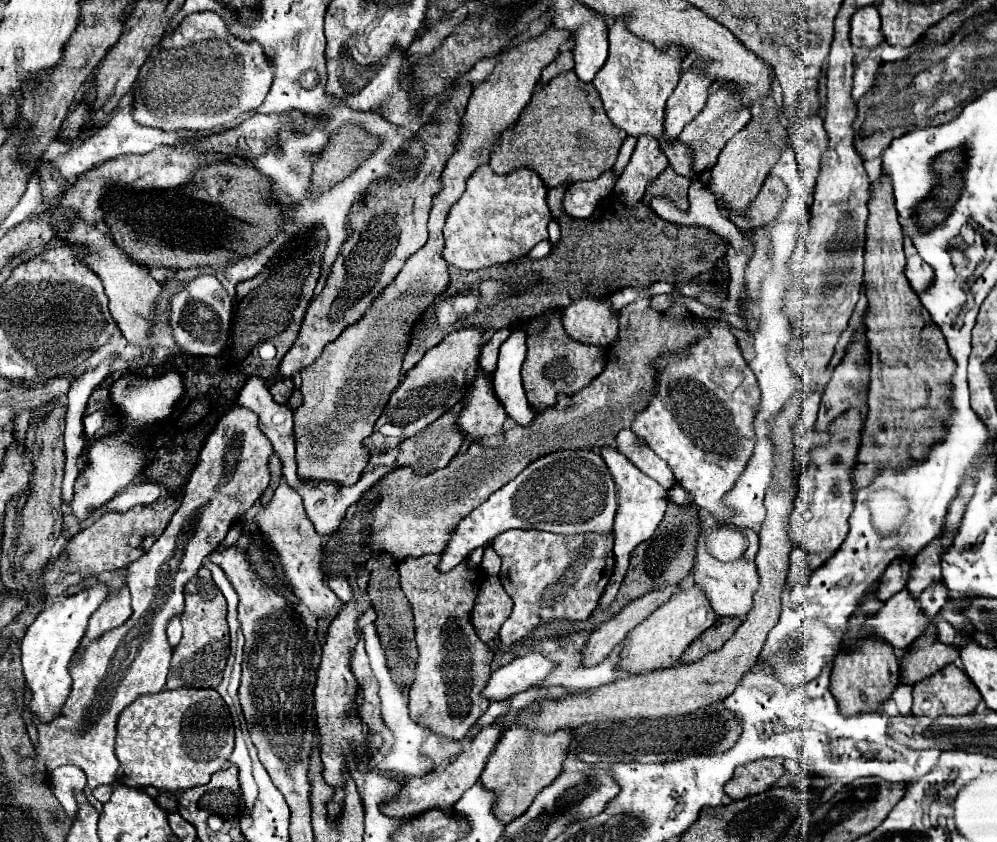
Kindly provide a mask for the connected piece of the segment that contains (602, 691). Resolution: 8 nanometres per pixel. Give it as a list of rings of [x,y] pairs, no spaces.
[[[794,398],[786,404],[786,408],[774,418],[772,422],[772,442],[776,446],[776,470],[774,470],[774,478],[780,480],[780,484],[784,484],[784,492],[770,492],[766,496],[766,520],[760,532],[760,550],[756,554],[756,570],[758,570],[758,590],[754,592],[754,604],[752,610],[746,614],[746,620],[740,624],[740,628],[734,632],[734,636],[716,652],[710,652],[708,656],[704,656],[698,662],[692,664],[684,664],[684,666],[672,666],[660,672],[650,672],[650,674],[642,674],[642,676],[626,676],[626,678],[618,678],[612,684],[604,684],[600,688],[592,688],[592,690],[582,690],[570,696],[562,696],[558,700],[544,700],[542,704],[538,704],[540,708],[534,710],[532,706],[524,706],[520,710],[508,710],[506,714],[502,714],[496,722],[504,728],[514,726],[516,722],[526,724],[528,730],[538,730],[544,734],[552,734],[556,730],[564,730],[564,728],[578,728],[582,724],[592,724],[592,722],[604,722],[604,720],[626,720],[626,718],[662,718],[662,716],[678,716],[678,714],[690,714],[698,708],[706,708],[712,704],[722,702],[722,698],[726,698],[740,682],[740,678],[756,664],[756,658],[766,642],[766,636],[770,632],[772,626],[776,626],[778,618],[780,618],[780,596],[784,592],[786,586],[786,572],[788,572],[788,556],[790,556],[790,548],[788,546],[788,520],[792,514],[792,504],[796,498],[794,492],[794,482],[788,484],[788,466],[792,462],[792,422],[796,422],[796,416],[800,412],[800,398]]]

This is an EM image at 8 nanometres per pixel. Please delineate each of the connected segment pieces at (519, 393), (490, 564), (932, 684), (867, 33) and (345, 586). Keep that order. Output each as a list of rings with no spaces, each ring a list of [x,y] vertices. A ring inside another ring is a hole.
[[[514,328],[510,338],[500,346],[498,366],[494,370],[494,394],[504,406],[506,414],[520,426],[534,422],[536,412],[526,402],[522,388],[520,366],[526,356],[526,334],[522,328]]]
[[[487,547],[484,551],[481,567],[489,576],[497,576],[501,569],[501,559],[492,547]]]
[[[954,664],[946,666],[944,670],[940,670],[938,674],[930,676],[928,680],[922,680],[920,684],[914,686],[914,706],[912,706],[912,714],[916,716],[964,716],[964,714],[972,714],[976,710],[980,702],[980,694],[974,688],[974,684],[968,680],[968,676],[958,670]]]
[[[862,6],[850,18],[850,42],[856,48],[874,50],[884,42],[880,32],[880,14],[876,6]]]
[[[338,576],[338,578],[332,578],[330,582],[328,582],[328,586],[330,586],[330,590],[344,602],[344,604],[348,604],[348,602],[352,602],[354,600],[354,592],[352,592],[352,588],[350,588],[350,584],[348,584],[348,580],[342,576]]]

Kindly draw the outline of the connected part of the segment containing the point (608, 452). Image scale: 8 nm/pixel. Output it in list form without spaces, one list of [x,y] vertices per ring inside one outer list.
[[[604,446],[600,450],[606,466],[610,468],[610,474],[618,486],[618,500],[620,500],[620,508],[616,512],[616,520],[614,520],[614,574],[610,578],[610,584],[608,588],[604,590],[602,598],[600,598],[600,606],[608,606],[614,598],[616,598],[616,592],[622,584],[622,578],[626,574],[626,568],[628,568],[628,558],[630,558],[630,552],[634,550],[634,546],[638,546],[640,542],[648,540],[654,530],[658,528],[658,524],[662,522],[664,518],[664,512],[666,512],[666,490],[656,482],[652,480],[650,476],[646,476],[644,472],[640,472],[626,456],[622,456],[616,448],[610,448],[610,446]]]

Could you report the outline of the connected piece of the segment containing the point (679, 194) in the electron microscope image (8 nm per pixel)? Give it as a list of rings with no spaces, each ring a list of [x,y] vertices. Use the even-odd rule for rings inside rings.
[[[668,166],[660,176],[656,176],[648,184],[646,192],[650,192],[652,196],[668,196],[668,198],[672,198],[676,202],[676,206],[680,210],[688,210],[688,206],[690,206],[688,204],[688,186],[690,184],[692,182],[688,178],[676,174],[672,170],[672,166]]]

